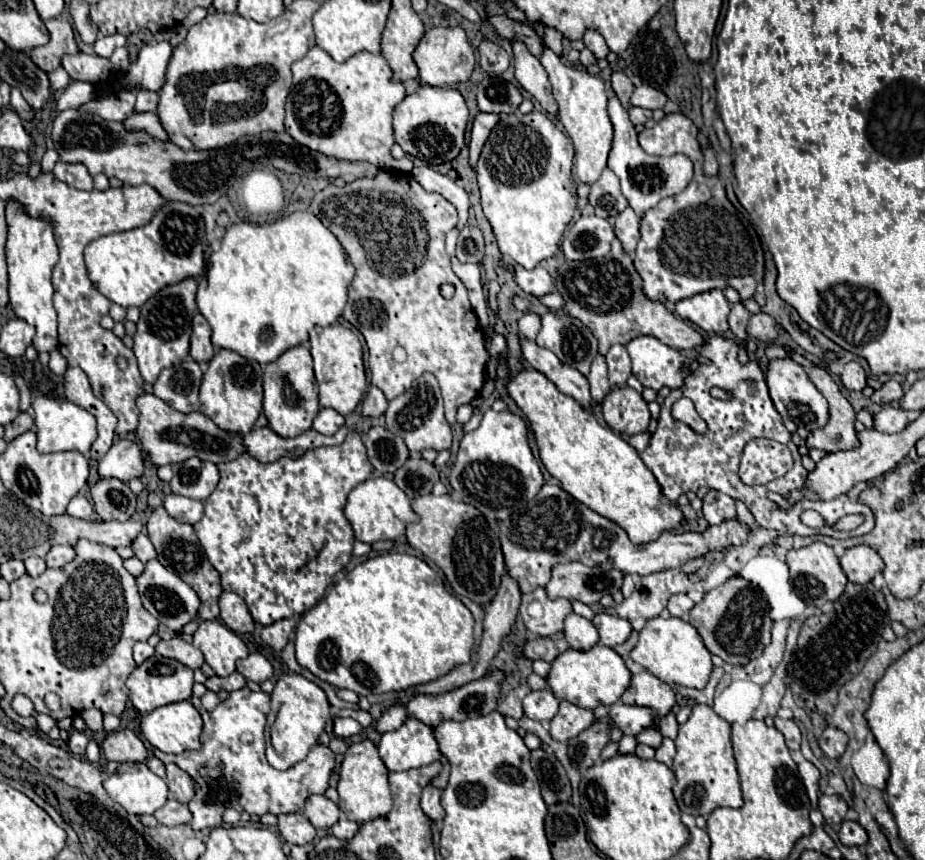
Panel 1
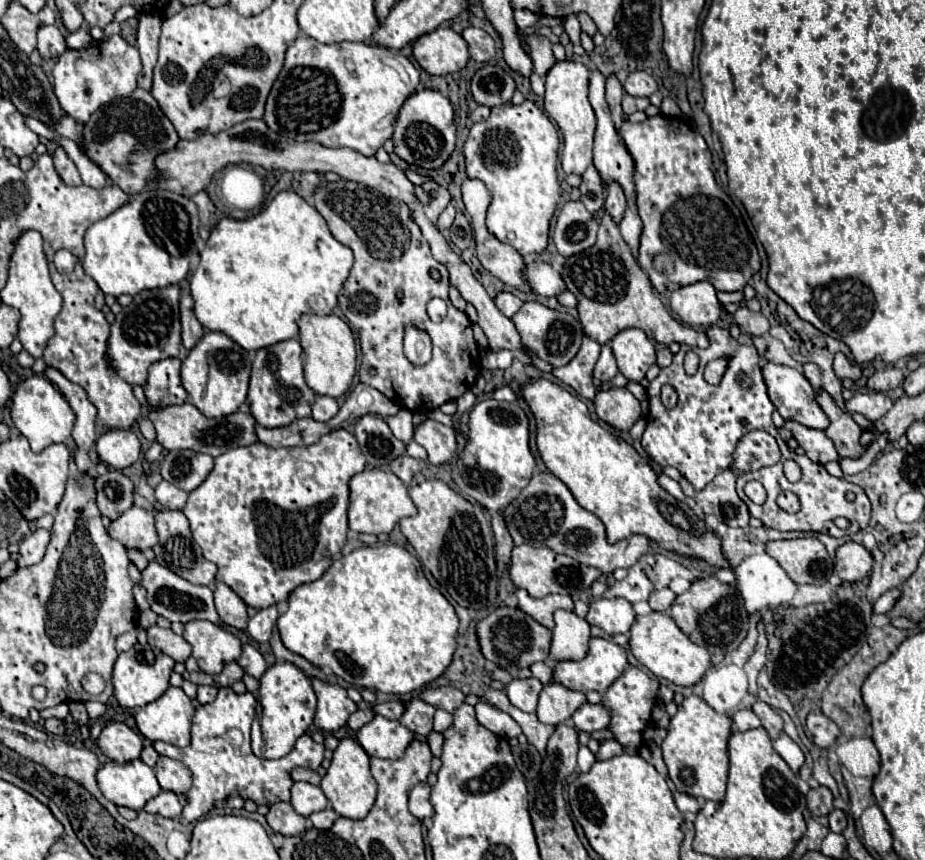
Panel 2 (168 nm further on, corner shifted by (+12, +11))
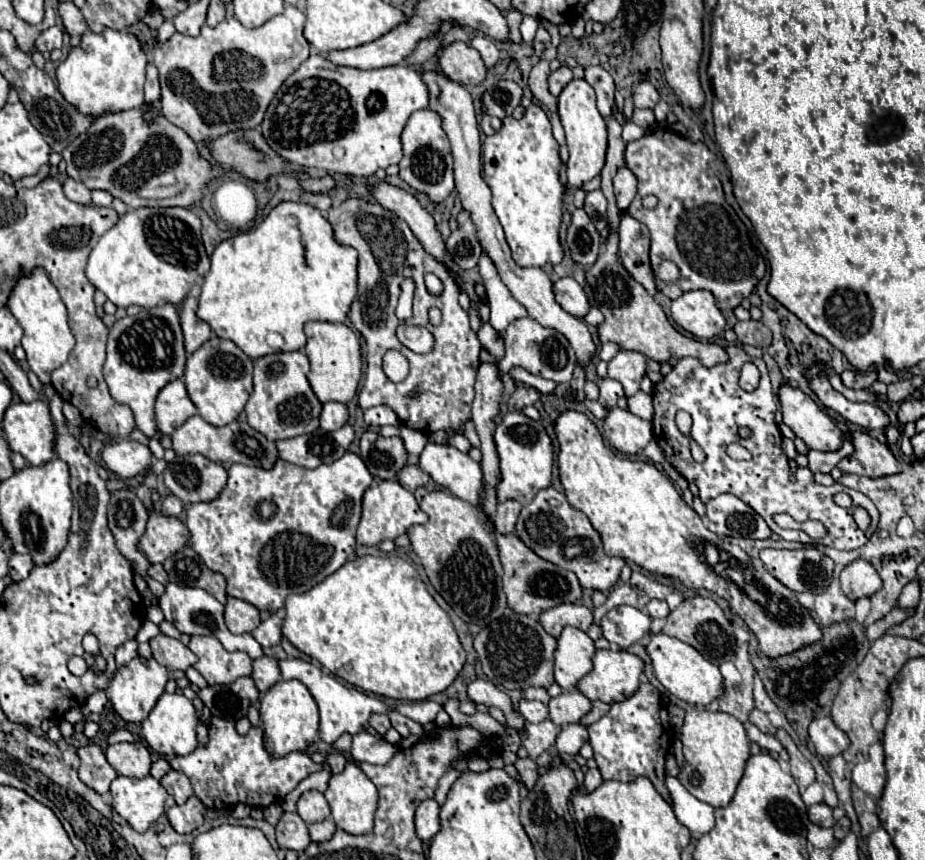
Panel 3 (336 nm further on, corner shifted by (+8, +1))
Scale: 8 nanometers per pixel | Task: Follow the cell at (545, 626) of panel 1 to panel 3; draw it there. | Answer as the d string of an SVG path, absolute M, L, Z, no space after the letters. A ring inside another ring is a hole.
M559 604L559 606L543 612L539 616L539 622L547 634L551 634L553 638L559 638L561 630L565 626L575 626L575 628L587 632L589 626L593 624L593 614L589 608L585 608L581 604Z

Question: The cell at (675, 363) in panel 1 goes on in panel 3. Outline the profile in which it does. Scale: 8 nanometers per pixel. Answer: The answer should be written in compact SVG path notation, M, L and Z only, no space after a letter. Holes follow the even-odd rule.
M619 350L617 356L609 362L607 376L621 382L625 396L633 396L639 390L639 382L645 372L647 372L647 364L643 354Z

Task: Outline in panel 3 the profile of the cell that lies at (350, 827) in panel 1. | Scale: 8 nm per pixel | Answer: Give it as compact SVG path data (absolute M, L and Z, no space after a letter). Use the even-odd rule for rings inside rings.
M331 818L323 820L323 822L315 822L315 824L309 824L309 834L311 834L311 840L313 842L325 842L327 838L331 838L331 834L335 834L337 826Z

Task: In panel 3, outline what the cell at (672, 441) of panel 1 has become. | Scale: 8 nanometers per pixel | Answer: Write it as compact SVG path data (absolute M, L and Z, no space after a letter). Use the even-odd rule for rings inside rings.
M729 346L727 354L729 354L729 362L713 366L713 368L701 366L701 362L695 358L681 358L673 366L673 370L659 384L655 384L653 434L657 436L657 442L663 448L671 466L687 482L693 482L699 486L699 496L703 502L709 502L711 498L715 498L719 494L733 494L733 496L741 498L743 502L753 502L749 506L757 514L761 514L763 520L769 524L769 528L775 534L779 534L783 540L803 540L801 544L825 544L825 546L833 546L837 550L855 550L855 548L863 546L871 538L871 534L875 532L877 522L879 522L879 512L877 512L875 504L865 494L845 488L839 482L835 482L829 488L817 484L809 470L805 470L805 472L799 470L799 478L795 478L795 482L789 480L791 470L789 470L787 456L781 450L781 432L777 432L777 424L775 424L777 396L771 390L765 362L761 358L755 358L755 364L761 372L761 382L755 392L745 392L739 386L739 372L741 372L741 366L753 358L747 356L741 346ZM679 410L689 412L693 418L689 436L683 434L675 424L675 414ZM741 426L751 430L749 438L741 438L737 434L737 428L741 428ZM689 440L695 440L703 448L703 452L707 456L703 464L697 464L691 458ZM731 442L739 442L743 448L747 448L751 452L753 458L749 462L729 458L725 450ZM841 490L853 498L853 508L863 506L871 514L871 526L867 530L857 528L857 524L853 520L853 508L847 510L833 502L833 494L841 492ZM781 512L787 512L797 522L819 520L827 528L827 536L813 540L803 530L779 528L775 524L773 516L781 514Z

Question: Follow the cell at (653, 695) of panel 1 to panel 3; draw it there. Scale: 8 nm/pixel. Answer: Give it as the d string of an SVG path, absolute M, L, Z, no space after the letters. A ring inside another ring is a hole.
M643 678L639 690L625 702L611 704L611 710L595 724L587 728L589 744L593 748L593 758L603 780L633 782L639 776L645 776L653 782L657 792L673 806L671 794L665 786L665 756L669 754L673 742L673 730L669 724L669 714L659 700L657 688Z

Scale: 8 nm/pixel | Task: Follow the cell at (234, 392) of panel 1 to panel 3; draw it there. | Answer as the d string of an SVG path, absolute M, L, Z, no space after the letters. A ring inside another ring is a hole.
M211 336L197 352L187 356L185 366L185 388L191 402L197 406L199 416L211 426L225 426L233 422L245 408L247 398L253 392L253 362L251 358L231 340Z

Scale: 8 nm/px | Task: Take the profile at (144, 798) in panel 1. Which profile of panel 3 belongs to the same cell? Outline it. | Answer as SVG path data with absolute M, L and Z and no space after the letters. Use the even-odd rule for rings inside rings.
M117 776L111 784L113 810L125 818L133 830L145 832L163 812L167 790L153 778Z

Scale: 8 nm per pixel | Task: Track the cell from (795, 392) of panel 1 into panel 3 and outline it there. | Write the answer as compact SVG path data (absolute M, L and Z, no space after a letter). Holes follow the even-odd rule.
M787 384L779 390L783 422L801 438L809 450L835 452L845 442L839 426L815 404L815 400L803 394L799 388Z

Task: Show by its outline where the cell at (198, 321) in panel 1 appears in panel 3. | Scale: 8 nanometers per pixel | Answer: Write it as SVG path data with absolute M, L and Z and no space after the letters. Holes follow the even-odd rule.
M187 296L183 306L181 306L181 314L179 314L181 316L181 328L183 328L183 336L185 336L187 354L193 354L211 336L211 326L207 322L199 320L195 310L197 310L197 298Z

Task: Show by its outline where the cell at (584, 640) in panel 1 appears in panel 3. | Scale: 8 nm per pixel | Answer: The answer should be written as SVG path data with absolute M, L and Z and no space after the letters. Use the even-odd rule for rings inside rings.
M565 626L559 646L555 650L555 682L567 692L591 672L591 658L595 654L593 640L579 628Z

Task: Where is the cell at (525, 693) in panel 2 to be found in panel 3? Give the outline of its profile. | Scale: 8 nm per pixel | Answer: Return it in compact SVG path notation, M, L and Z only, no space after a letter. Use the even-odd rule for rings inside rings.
M521 700L519 712L527 722L543 722L549 716L549 708L537 700Z

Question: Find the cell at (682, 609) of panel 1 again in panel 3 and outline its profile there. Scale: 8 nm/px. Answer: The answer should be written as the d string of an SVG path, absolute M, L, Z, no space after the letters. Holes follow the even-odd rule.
M651 600L647 604L647 610L649 610L651 618L667 618L667 614L669 614L669 606L665 600Z

